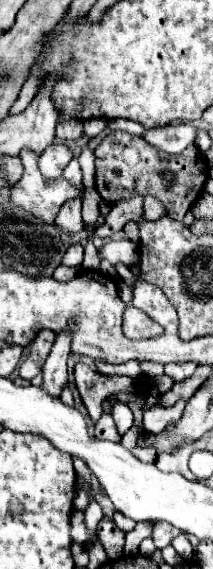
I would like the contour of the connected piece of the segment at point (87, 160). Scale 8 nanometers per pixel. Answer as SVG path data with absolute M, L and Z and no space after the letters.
M87 144L79 158L78 162L80 164L82 175L83 175L83 184L85 188L95 187L95 156L93 149L88 147Z

